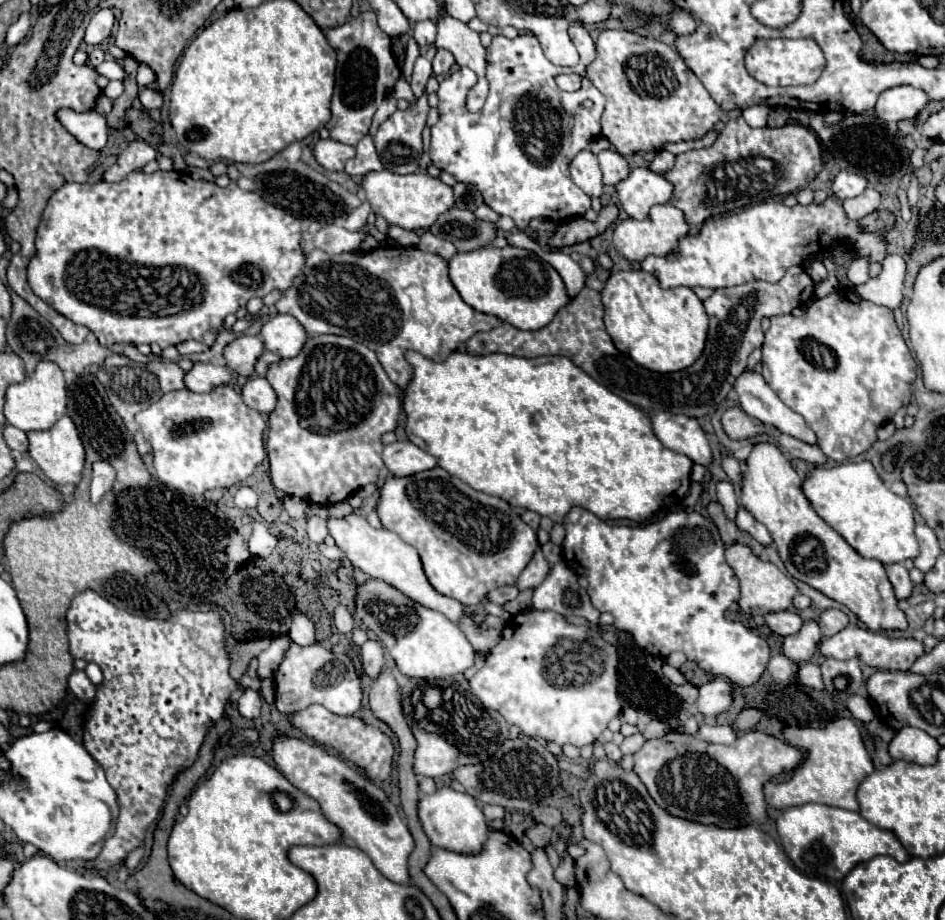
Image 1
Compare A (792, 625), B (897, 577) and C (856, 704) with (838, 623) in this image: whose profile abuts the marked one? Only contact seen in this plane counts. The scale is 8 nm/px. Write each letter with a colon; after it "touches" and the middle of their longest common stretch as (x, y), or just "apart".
A: apart
B: apart
C: apart

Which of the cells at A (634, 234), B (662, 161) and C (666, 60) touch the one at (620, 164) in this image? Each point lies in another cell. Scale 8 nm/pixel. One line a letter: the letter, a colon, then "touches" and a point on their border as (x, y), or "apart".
A: apart
B: apart
C: touches (620, 152)

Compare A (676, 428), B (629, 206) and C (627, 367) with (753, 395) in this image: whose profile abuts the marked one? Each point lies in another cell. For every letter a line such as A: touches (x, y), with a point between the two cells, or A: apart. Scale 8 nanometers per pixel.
A: apart
B: apart
C: touches (736, 379)

